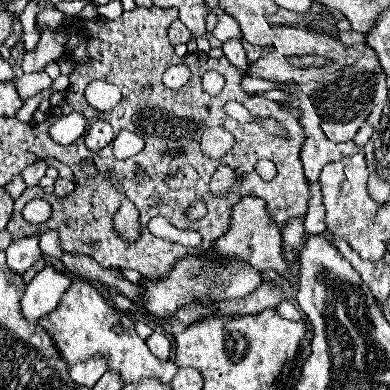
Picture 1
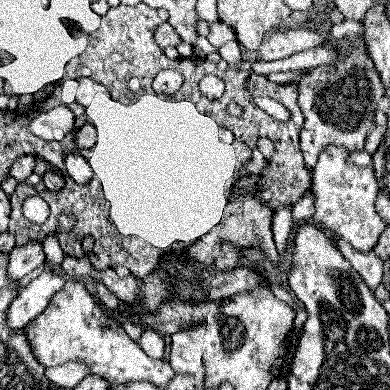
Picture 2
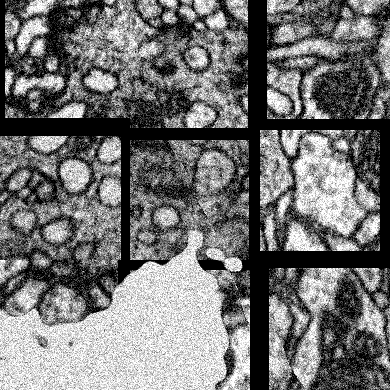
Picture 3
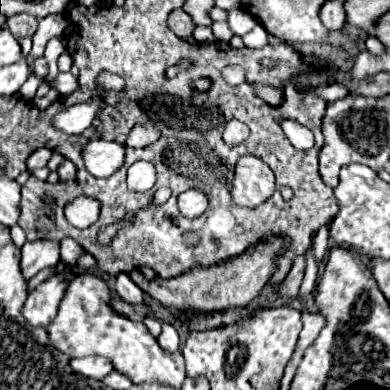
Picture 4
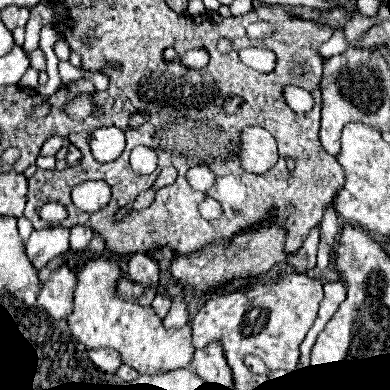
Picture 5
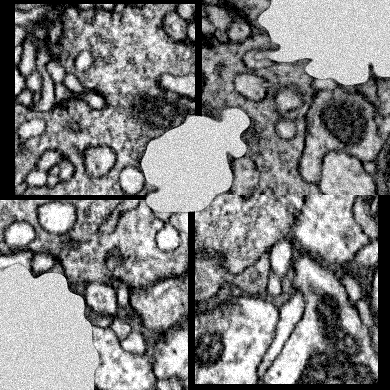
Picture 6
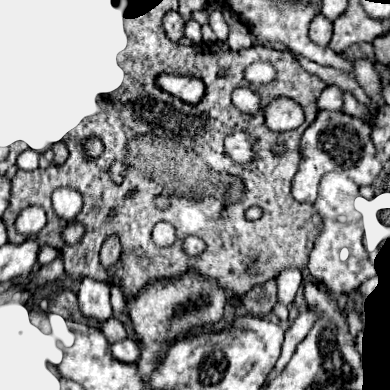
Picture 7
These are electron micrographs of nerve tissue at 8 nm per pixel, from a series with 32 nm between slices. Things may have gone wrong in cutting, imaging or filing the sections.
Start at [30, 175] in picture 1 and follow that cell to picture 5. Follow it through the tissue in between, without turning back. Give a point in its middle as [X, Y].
[51, 147]

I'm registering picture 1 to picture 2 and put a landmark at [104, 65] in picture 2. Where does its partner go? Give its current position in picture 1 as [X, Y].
[115, 67]

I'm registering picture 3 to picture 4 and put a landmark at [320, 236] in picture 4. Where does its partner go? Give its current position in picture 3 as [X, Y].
[279, 212]

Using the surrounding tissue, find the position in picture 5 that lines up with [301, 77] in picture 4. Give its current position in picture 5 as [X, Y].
[292, 39]

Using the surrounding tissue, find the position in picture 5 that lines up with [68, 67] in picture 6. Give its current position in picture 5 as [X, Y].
[73, 46]

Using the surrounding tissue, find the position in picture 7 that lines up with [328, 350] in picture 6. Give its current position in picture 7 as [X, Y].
[326, 375]

